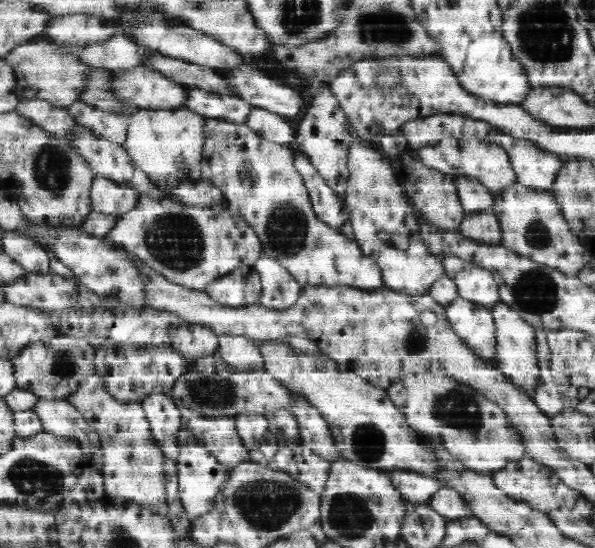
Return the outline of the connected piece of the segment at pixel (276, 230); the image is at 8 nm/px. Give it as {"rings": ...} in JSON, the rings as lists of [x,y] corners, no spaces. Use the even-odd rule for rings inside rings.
{"rings":[[[207,119],[204,124],[205,135],[203,160],[200,173],[203,181],[210,181],[223,192],[228,206],[237,208],[241,218],[251,225],[257,233],[262,252],[275,257],[279,264],[286,268],[295,280],[303,287],[311,286],[347,286],[359,289],[377,291],[387,289],[381,278],[381,268],[370,256],[364,255],[359,243],[347,239],[339,229],[323,223],[313,211],[309,191],[306,189],[302,175],[295,168],[293,152],[287,145],[267,141],[261,138],[246,124],[223,121],[222,119]]]}

